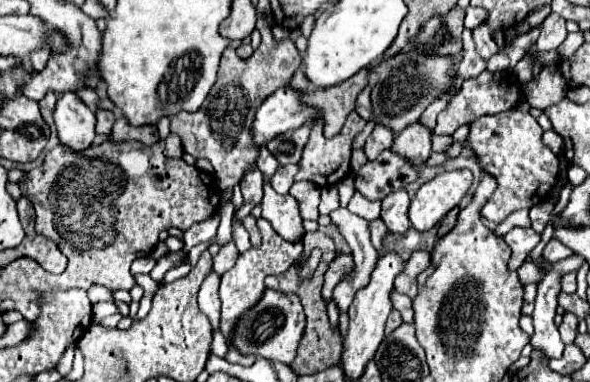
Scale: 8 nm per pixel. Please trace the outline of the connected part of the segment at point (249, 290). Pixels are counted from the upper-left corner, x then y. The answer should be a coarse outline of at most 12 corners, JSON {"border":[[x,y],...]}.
{"border":[[257,219],[263,243],[247,249],[221,277],[221,325],[235,321],[263,295],[263,279],[287,271],[303,253]]}

